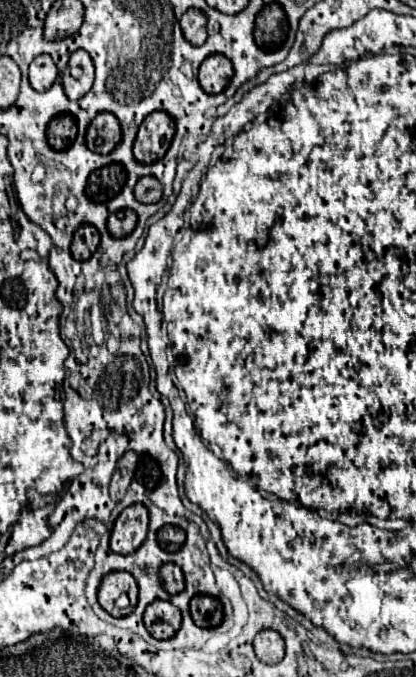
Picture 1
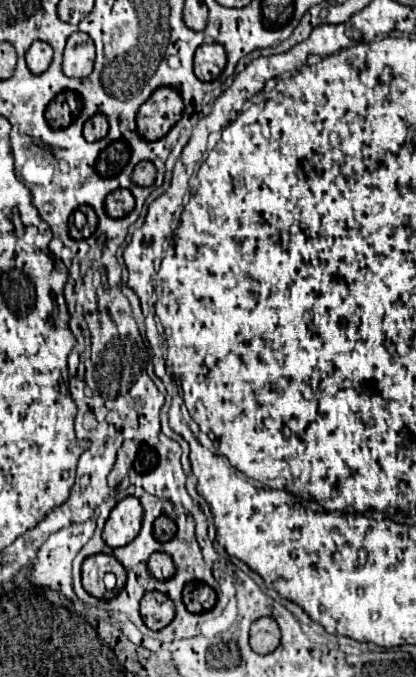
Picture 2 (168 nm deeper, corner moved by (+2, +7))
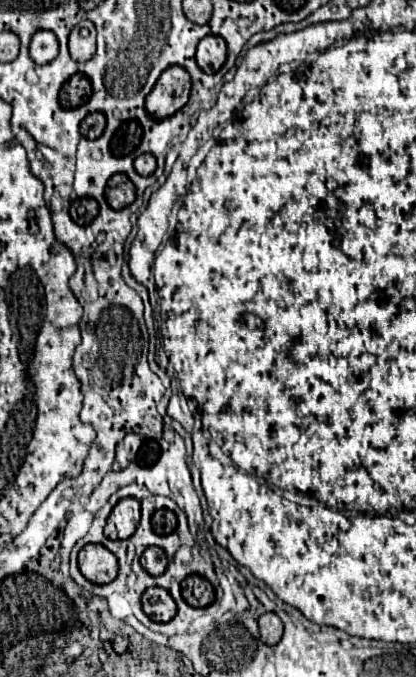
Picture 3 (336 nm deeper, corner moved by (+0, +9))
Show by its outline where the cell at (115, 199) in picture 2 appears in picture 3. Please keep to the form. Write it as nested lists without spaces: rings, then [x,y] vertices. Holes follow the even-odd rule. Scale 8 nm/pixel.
[[[114,174],[106,186],[106,200],[114,210],[132,204],[136,198],[136,188],[126,174]]]

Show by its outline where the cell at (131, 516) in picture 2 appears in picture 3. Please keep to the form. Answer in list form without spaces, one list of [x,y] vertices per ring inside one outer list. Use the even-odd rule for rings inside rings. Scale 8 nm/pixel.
[[[122,498],[110,512],[104,534],[110,540],[130,538],[140,522],[140,502],[136,498]]]

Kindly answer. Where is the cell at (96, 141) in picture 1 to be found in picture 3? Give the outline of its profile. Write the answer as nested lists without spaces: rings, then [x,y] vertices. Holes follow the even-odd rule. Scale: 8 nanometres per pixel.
[[[92,112],[80,122],[80,134],[88,140],[96,140],[106,128],[106,118],[102,112]]]

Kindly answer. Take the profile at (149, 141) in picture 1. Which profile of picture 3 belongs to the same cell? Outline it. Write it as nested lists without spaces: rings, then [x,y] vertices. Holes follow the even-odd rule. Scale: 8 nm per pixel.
[[[170,66],[166,68],[154,90],[146,96],[146,110],[162,120],[172,116],[174,112],[178,112],[190,96],[190,74],[186,74],[186,70],[182,70],[182,66]]]

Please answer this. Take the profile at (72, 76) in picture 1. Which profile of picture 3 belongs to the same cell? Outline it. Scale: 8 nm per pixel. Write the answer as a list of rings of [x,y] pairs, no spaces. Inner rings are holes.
[[[82,20],[78,26],[72,28],[70,38],[68,38],[68,48],[70,56],[76,62],[86,62],[94,56],[96,52],[96,30],[90,20]]]

